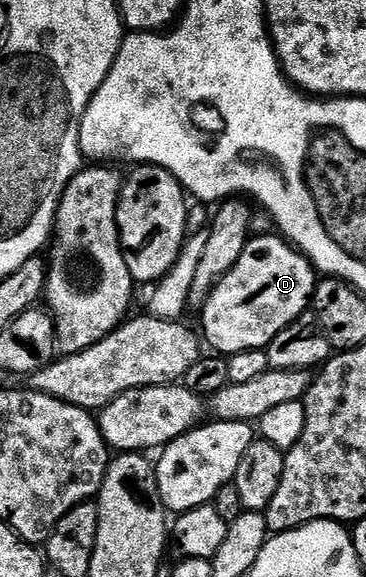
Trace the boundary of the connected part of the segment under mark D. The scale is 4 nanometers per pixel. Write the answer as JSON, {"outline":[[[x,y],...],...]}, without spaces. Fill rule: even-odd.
{"outline":[[[277,234],[253,236],[245,243],[243,254],[239,254],[239,262],[235,262],[229,273],[213,287],[204,308],[200,309],[201,324],[205,327],[204,343],[208,347],[210,344],[214,353],[226,358],[256,348],[268,349],[275,334],[295,322],[295,318],[302,316],[310,307],[313,291],[317,289],[318,283],[319,276],[313,265],[288,240]]]}

